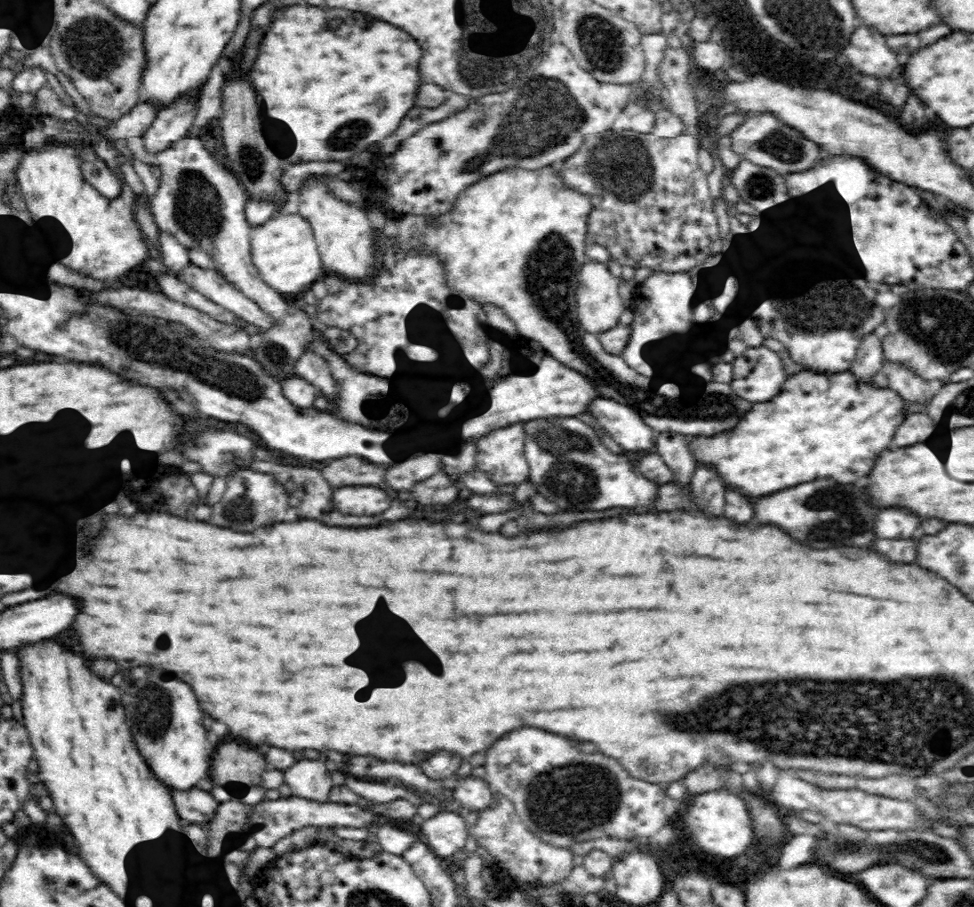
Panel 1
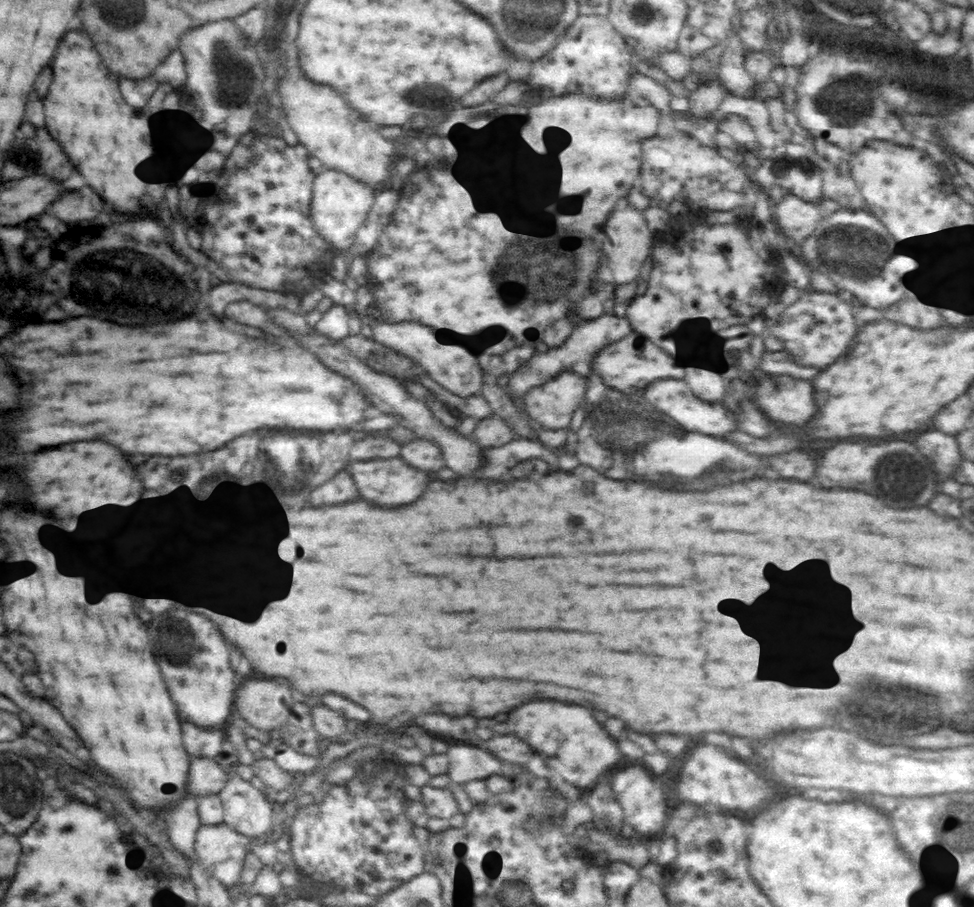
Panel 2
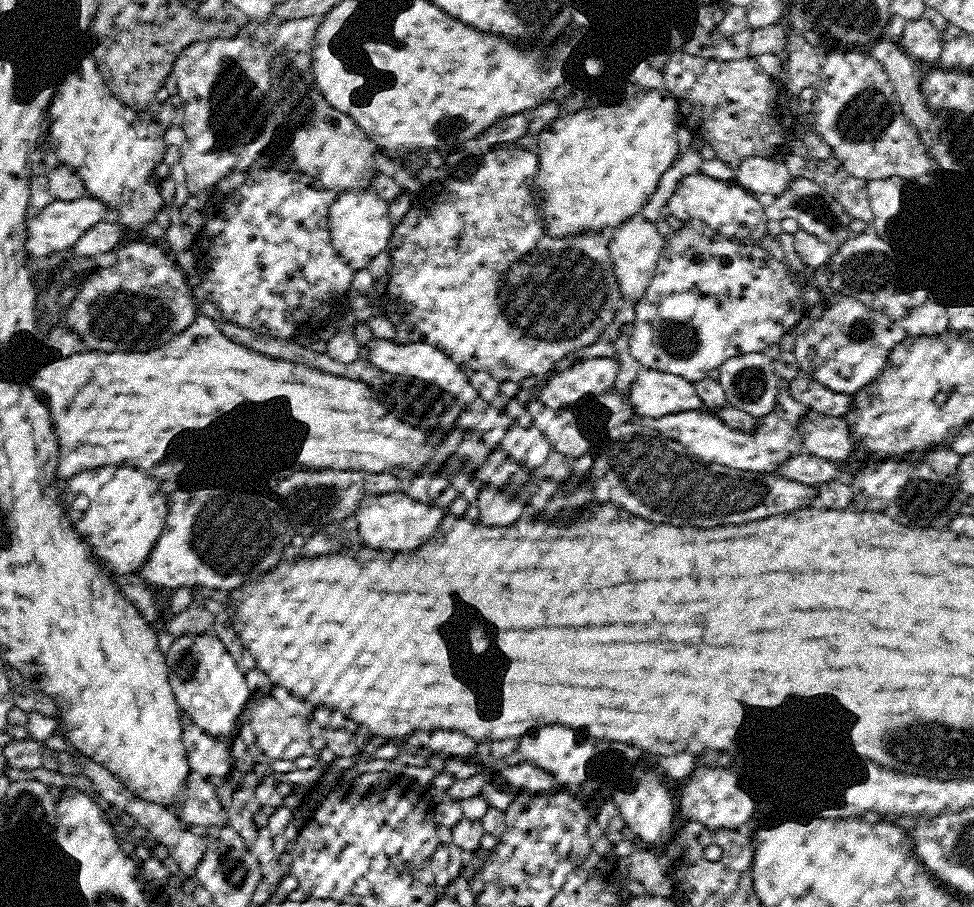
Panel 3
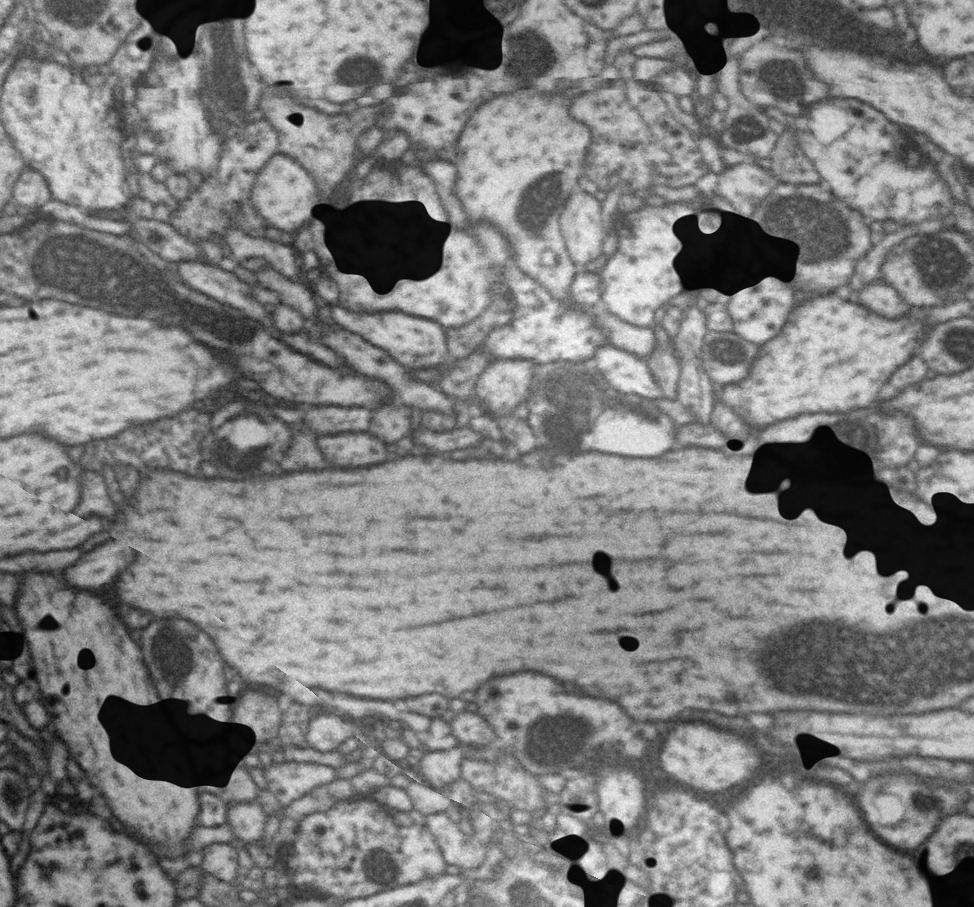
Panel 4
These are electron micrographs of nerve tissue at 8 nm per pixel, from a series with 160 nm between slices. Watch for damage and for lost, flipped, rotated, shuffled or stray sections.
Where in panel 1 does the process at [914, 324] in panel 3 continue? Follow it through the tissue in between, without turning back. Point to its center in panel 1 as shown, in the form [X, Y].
[914, 390]

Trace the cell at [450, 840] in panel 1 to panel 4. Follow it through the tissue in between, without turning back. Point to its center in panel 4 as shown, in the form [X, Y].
[439, 768]

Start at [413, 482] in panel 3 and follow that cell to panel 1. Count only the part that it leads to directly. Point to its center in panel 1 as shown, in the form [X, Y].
[402, 477]

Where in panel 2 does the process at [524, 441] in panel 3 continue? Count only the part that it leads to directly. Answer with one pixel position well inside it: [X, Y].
[492, 433]

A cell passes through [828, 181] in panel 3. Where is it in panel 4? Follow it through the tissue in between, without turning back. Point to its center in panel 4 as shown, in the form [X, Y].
[789, 164]

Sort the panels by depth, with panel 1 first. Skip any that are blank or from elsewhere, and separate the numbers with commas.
1, 4, 2, 3

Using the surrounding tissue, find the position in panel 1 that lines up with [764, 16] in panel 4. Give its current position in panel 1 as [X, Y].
[778, 71]

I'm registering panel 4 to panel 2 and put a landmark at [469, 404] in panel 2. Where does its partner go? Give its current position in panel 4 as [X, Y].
[428, 374]

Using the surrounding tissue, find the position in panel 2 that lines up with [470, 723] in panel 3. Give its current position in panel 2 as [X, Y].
[455, 687]

